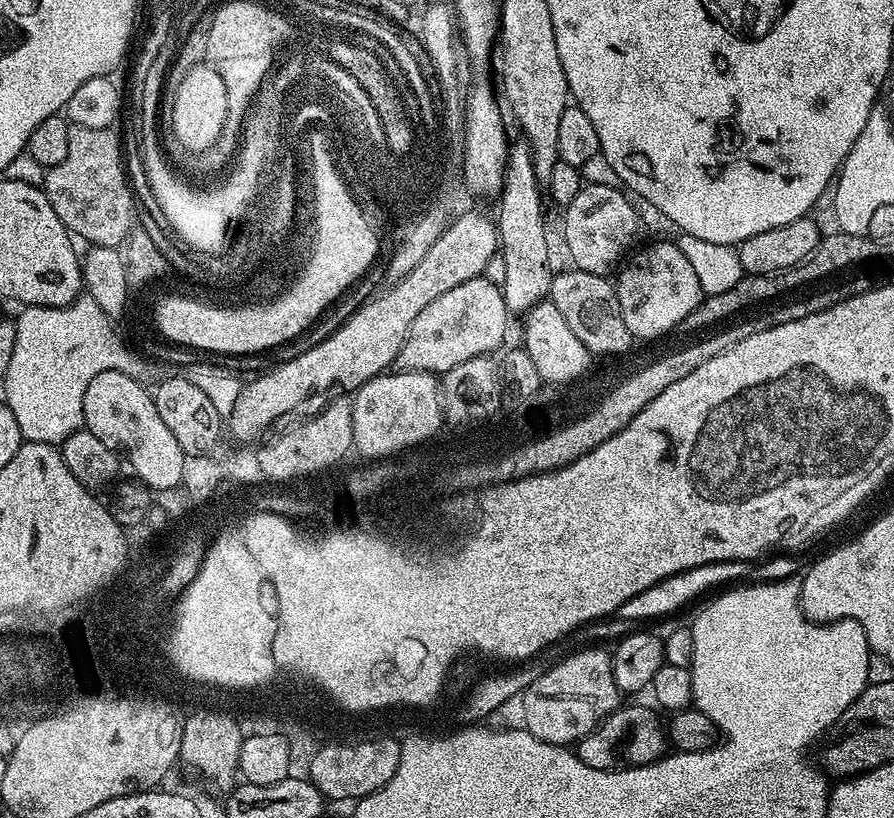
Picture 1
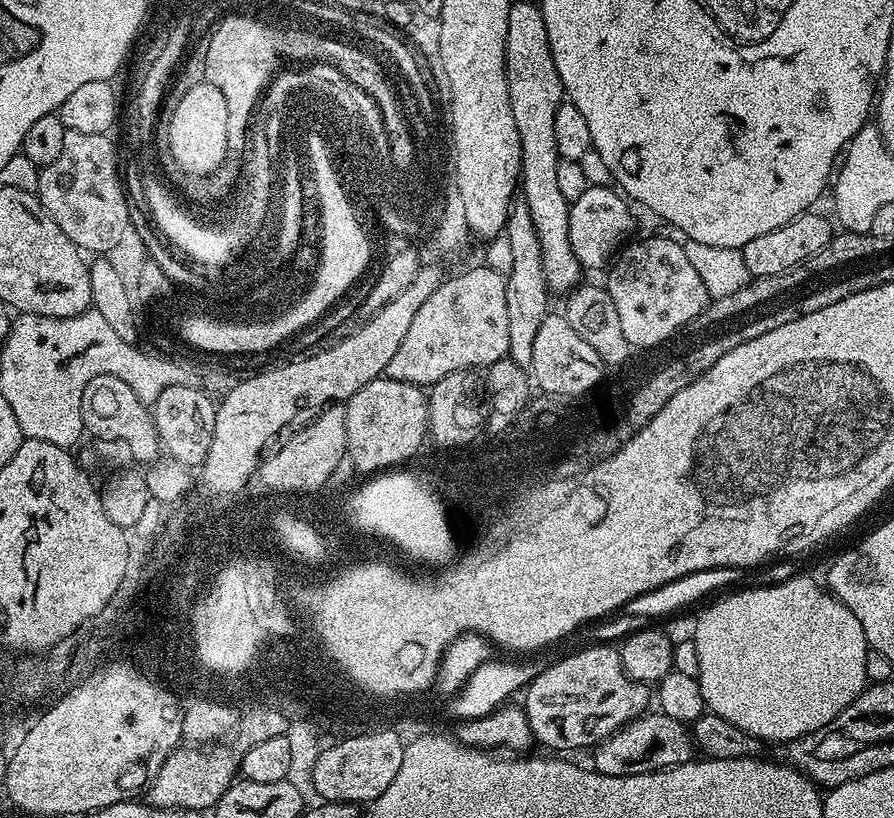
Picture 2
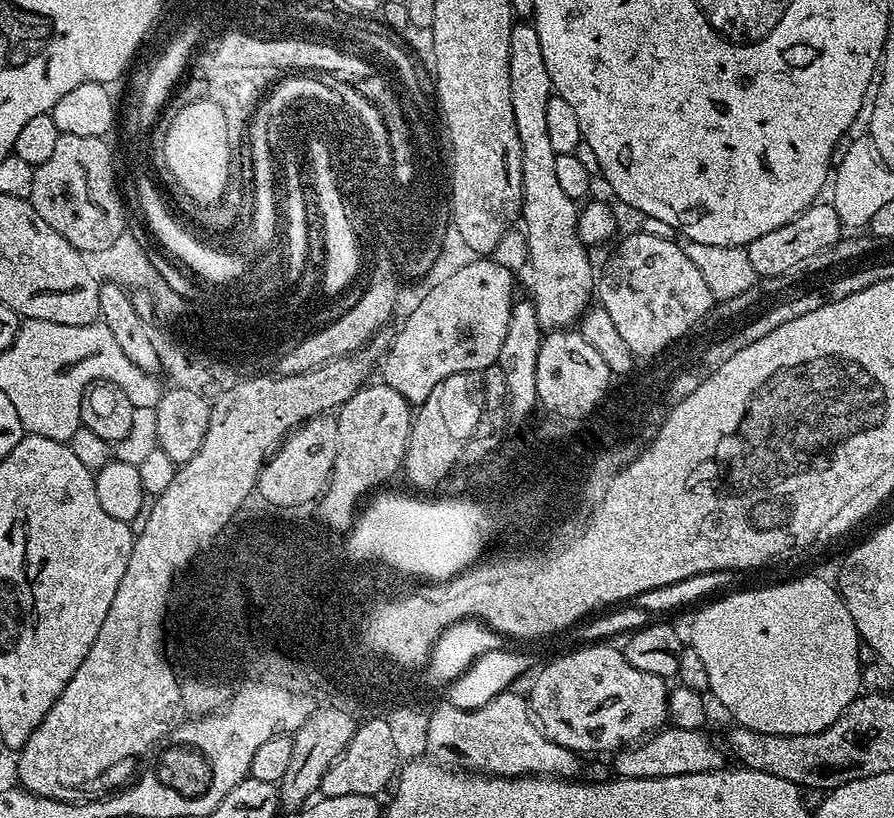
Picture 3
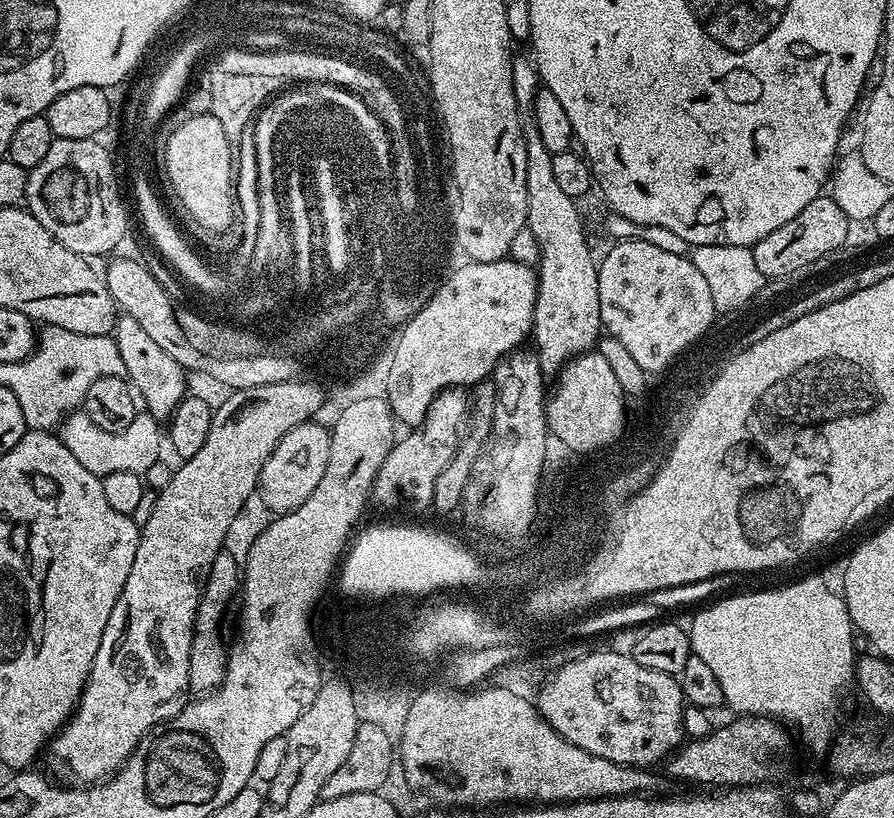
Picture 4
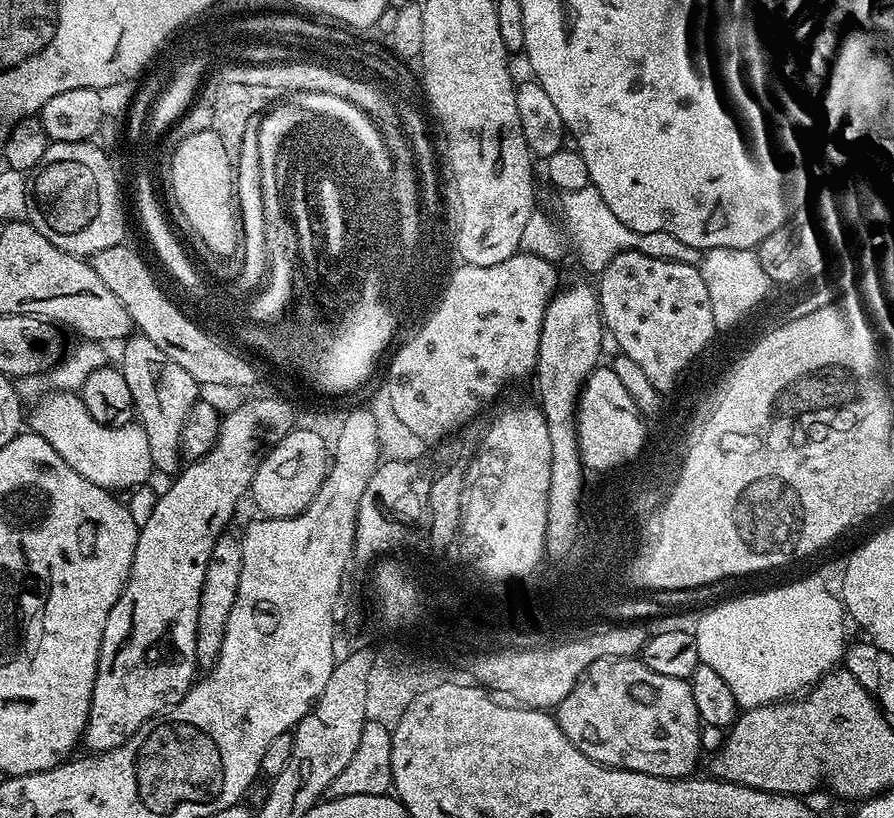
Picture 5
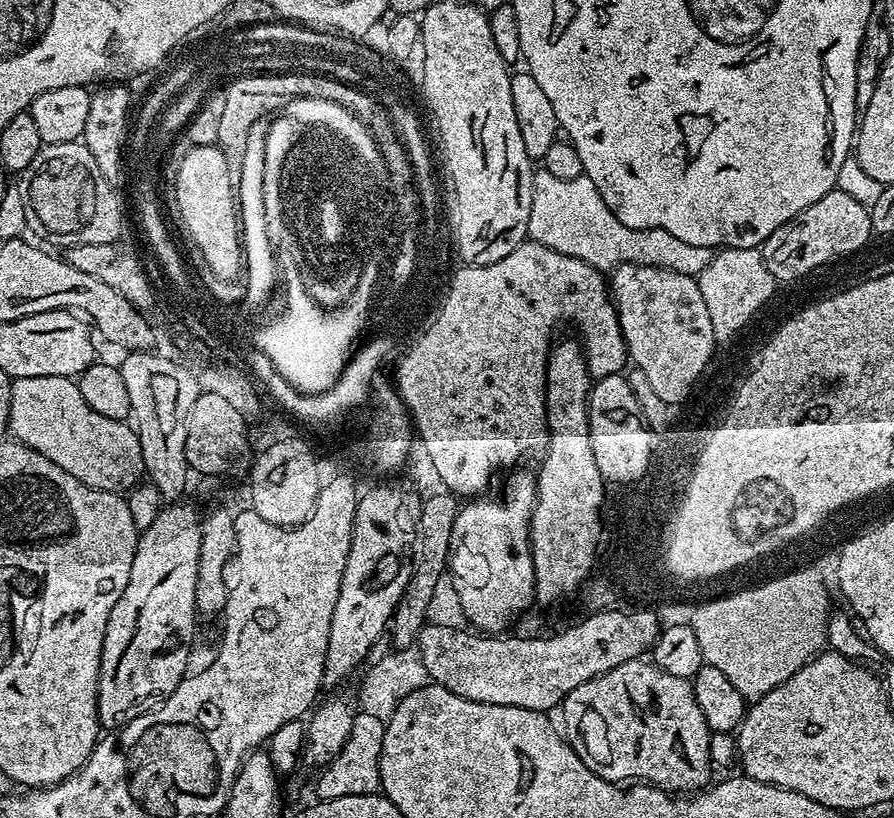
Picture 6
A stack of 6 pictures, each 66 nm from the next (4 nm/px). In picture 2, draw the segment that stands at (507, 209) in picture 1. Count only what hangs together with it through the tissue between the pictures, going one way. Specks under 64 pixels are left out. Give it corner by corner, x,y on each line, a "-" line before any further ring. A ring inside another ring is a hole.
523,202
513,203
502,236
510,242
510,250
514,250
514,270
510,270
506,278
506,323
510,325
508,356
518,362
518,366
527,369
532,362
531,354
538,328
544,316
550,312
550,293
542,270
542,246
538,242
538,230
534,230
534,218
530,218
530,210

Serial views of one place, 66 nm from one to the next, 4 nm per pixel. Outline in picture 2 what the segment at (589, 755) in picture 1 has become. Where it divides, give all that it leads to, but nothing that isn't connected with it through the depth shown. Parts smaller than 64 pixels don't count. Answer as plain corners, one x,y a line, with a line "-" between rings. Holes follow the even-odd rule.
648,710
643,716
622,725
613,736
595,745
591,767
602,774
629,776
676,768
694,759
694,741
689,725
667,717
662,711

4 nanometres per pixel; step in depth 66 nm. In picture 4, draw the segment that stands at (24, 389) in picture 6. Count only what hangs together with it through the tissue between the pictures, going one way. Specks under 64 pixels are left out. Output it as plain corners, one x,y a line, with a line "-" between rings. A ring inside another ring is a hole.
77,410
64,418
63,424
58,429
61,442
90,470
94,475
103,478
115,471
132,471
146,474
156,464
160,456
160,440
162,444
162,426
146,410
137,411
136,417
126,426
126,430
111,432
102,430
102,426
95,424
88,413

